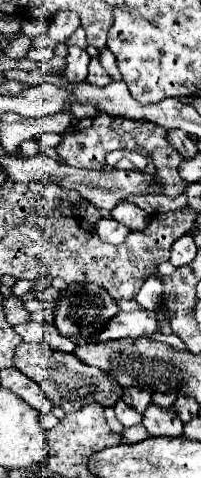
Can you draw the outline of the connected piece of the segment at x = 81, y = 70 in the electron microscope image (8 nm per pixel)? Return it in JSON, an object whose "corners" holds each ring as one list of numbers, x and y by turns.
{"corners":[[69,47,67,51,69,53,65,57,65,67,61,71,61,77,67,79,69,83,81,83,81,81,85,81,87,65,89,65,87,51,83,51,79,47]]}

